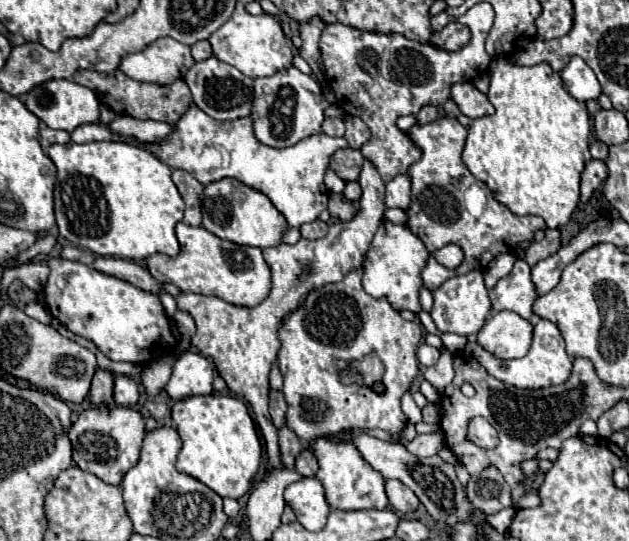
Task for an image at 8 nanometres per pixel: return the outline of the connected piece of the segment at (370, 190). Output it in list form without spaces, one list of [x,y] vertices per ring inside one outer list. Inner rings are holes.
[[[365,161],[359,185],[363,189],[359,209],[351,221],[345,223],[343,233],[337,237],[333,245],[327,247],[327,237],[323,239],[299,239],[295,245],[281,243],[277,247],[263,249],[263,257],[271,267],[273,273],[273,289],[271,295],[257,307],[237,307],[233,303],[227,303],[215,295],[195,295],[195,293],[181,293],[177,297],[179,309],[193,315],[197,323],[197,333],[191,339],[195,349],[207,357],[213,359],[219,375],[225,379],[227,387],[241,395],[253,415],[255,423],[259,425],[259,431],[265,441],[265,451],[269,457],[269,469],[283,469],[281,463],[281,451],[277,445],[275,425],[271,423],[271,415],[267,411],[267,391],[269,391],[269,369],[273,361],[277,359],[277,351],[281,343],[277,343],[277,327],[293,313],[303,299],[309,295],[309,291],[319,289],[327,283],[339,283],[349,271],[361,269],[365,253],[371,245],[371,239],[383,221],[385,213],[385,183],[379,179],[379,173],[371,163]]]

